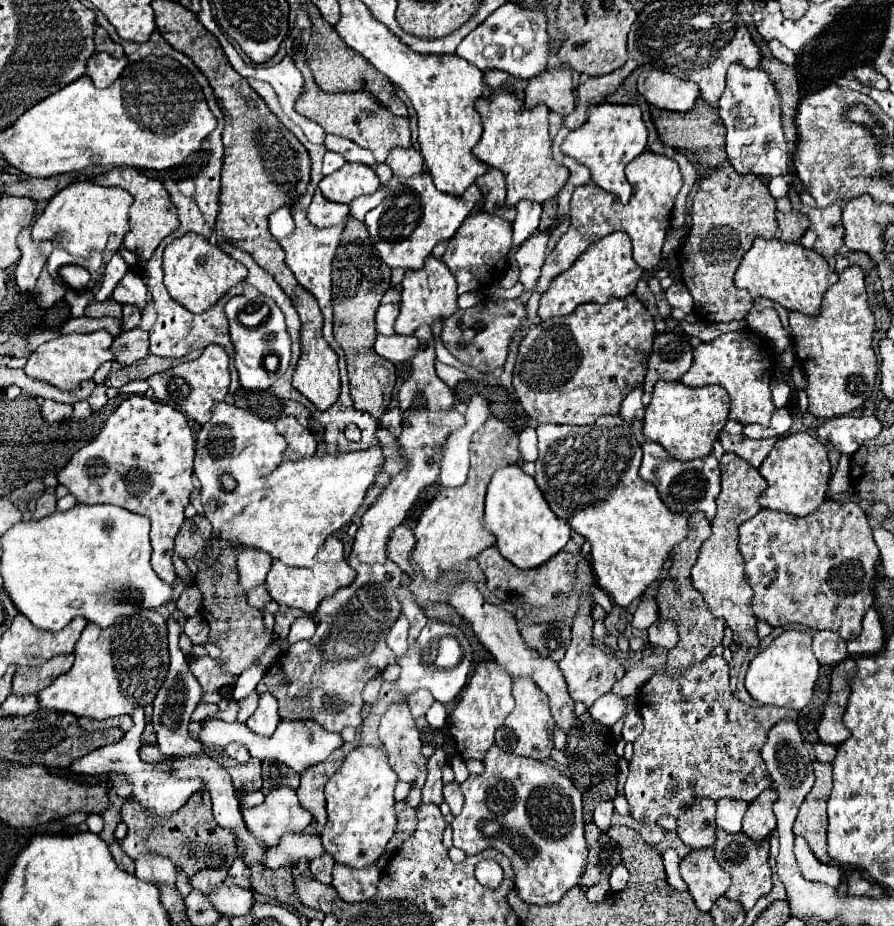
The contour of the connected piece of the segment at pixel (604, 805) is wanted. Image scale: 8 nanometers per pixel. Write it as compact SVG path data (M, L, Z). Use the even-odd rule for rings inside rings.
M600 801L594 809L594 823L598 825L598 829L608 831L610 827L610 819L614 813L614 803L612 801Z

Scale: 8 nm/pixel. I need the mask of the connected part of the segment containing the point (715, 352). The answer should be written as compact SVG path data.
M742 329L736 333L724 333L710 343L700 343L698 347L694 347L694 363L680 381L688 387L704 387L704 385L724 387L730 395L730 419L742 425L750 423L768 425L774 413L774 403L770 397L770 379L774 371L776 371L774 347L754 331Z

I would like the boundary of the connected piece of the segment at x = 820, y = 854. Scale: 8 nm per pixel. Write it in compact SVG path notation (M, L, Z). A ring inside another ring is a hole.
M814 761L814 775L816 783L800 805L794 833L802 835L810 843L810 849L822 863L838 865L826 853L826 799L830 797L832 789L832 763Z

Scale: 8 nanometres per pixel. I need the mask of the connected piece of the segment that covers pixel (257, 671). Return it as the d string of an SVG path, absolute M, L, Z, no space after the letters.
M252 665L250 669L246 669L246 671L238 677L238 681L236 681L236 685L234 685L234 699L240 701L240 699L244 699L248 693L252 693L262 677L264 677L264 669L262 669L262 667Z

